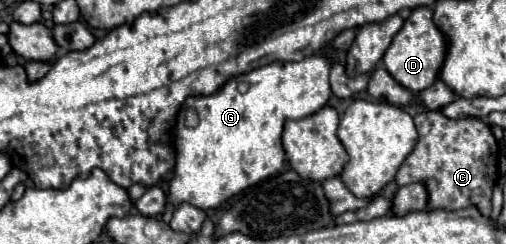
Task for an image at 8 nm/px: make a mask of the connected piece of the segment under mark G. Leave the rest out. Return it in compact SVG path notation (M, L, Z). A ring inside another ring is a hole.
M322 54L306 56L300 62L272 62L272 64L254 68L248 74L238 74L238 76L230 78L214 94L186 98L184 108L194 106L198 110L200 122L196 128L188 128L188 126L184 126L182 112L176 116L176 126L174 126L176 132L172 130L176 166L174 166L174 178L168 184L166 210L162 214L162 220L170 222L174 216L174 210L182 202L188 202L200 210L218 208L222 202L236 196L238 192L278 174L284 166L284 150L282 150L282 142L280 142L282 126L286 120L298 120L298 118L314 114L328 102L328 98L330 98L330 84L328 84L330 64L332 64L332 60ZM240 84L246 86L244 92L240 92L240 88L238 88Z

